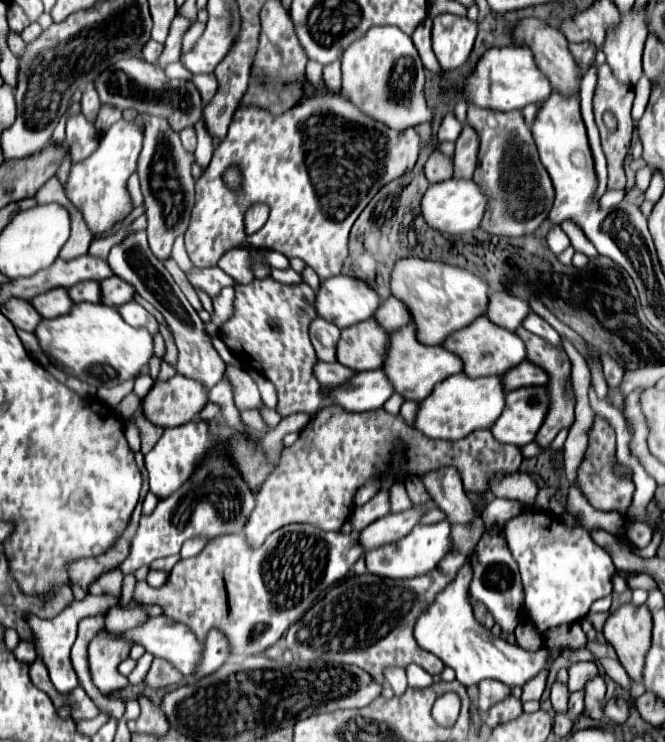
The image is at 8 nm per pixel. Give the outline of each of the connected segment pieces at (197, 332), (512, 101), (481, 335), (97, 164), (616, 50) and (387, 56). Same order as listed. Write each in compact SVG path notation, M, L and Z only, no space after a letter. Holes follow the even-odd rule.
M137 233L137 235L127 237L121 245L111 249L107 261L109 261L111 269L113 269L113 273L119 275L121 279L129 281L131 285L135 285L137 293L145 301L149 301L157 311L161 311L161 315L169 323L169 327L173 331L173 337L175 337L175 345L179 349L177 373L181 373L185 377L199 379L207 387L213 387L223 377L227 365L217 355L217 351L215 351L215 347L211 343L211 335L207 335L205 325L199 319L197 311L191 307L191 303L187 301L187 297L179 289L179 285L173 281L173 277L165 269L165 265L159 259L155 259L155 255L151 253L151 249L147 245L147 235L145 233Z
M493 47L477 63L473 75L467 79L465 95L477 107L495 111L523 109L529 103L541 105L551 95L551 83L543 71L539 71L529 47Z
M485 315L475 319L471 325L451 333L445 339L443 347L447 347L449 351L457 353L463 359L463 371L471 377L505 375L505 371L513 369L515 365L519 365L521 361L527 359L527 347L523 343L523 339L519 339L519 335L515 331L505 331L505 327L491 323L491 319L487 319Z
M119 119L99 137L99 147L91 157L71 165L65 183L65 195L83 213L93 235L111 231L119 221L131 215L133 203L127 191L127 179L137 169L141 147L143 147L143 129L135 121Z
M631 9L629 15L621 17L619 27L607 33L607 41L603 45L607 65L611 67L615 79L629 87L633 87L643 75L641 55L647 39L647 27L643 21L645 13L635 13Z
M371 27L367 35L363 35L355 43L351 43L351 47L347 47L341 59L341 71L343 71L341 93L371 119L381 121L395 131L405 131L407 127L431 121L431 111L427 109L425 95L423 95L425 71L423 71L421 57L411 37L399 31L399 27ZM401 57L403 57L403 67L405 67L405 75L401 77L409 77L409 91L395 97L391 89L391 79Z

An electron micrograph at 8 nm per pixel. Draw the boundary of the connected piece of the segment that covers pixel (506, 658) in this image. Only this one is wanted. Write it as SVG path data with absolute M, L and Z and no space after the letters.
M465 563L459 569L457 579L453 579L417 619L415 639L419 647L437 655L447 667L453 667L457 673L457 681L465 683L465 687L477 685L483 679L497 679L497 681L503 681L505 685L521 687L531 677L535 677L541 671L541 667L545 667L547 649L541 649L537 653L523 651L517 645L507 643L505 639L493 637L489 629L477 623L469 603L471 577L473 577L471 565Z

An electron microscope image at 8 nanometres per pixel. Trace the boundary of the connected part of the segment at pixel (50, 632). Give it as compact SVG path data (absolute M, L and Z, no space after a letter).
M87 595L83 601L71 601L57 617L53 619L39 619L35 615L29 615L27 623L31 625L33 633L35 633L35 651L43 657L47 669L49 669L49 677L51 677L51 683L55 685L55 689L61 693L61 695L69 695L71 691L79 685L77 683L77 674L73 671L73 665L71 665L71 647L75 643L75 637L77 637L77 623L83 619L83 617L95 617L95 615L103 615L107 613L113 605L117 605L117 597L113 595Z

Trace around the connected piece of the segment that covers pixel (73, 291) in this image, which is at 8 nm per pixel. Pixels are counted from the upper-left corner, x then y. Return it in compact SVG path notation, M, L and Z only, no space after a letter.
M83 281L77 283L75 287L69 287L69 297L75 299L73 303L101 303L101 285L99 283L91 283L91 281Z

